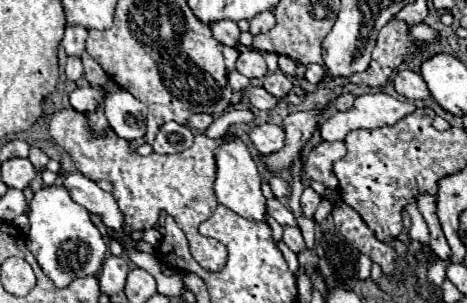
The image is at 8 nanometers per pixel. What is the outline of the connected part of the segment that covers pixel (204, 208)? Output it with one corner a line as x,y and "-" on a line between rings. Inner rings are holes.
60,110
58,114
52,116
50,136
60,148
64,148
64,152
68,152
78,172
82,172
90,180
112,182
114,186
112,196
116,198
120,212
124,214
124,222
128,222
128,230
132,232
138,230
138,224
142,224
144,228
154,228
160,212
164,210
184,230
190,242
190,252
202,268
212,272
224,268
228,250
224,248
222,242
214,238
204,238
198,232
198,226
204,220
208,220
218,206
218,200
214,196
214,180
216,180
214,150
220,144
224,144
230,136
208,138
206,134
198,134
192,148
180,154
160,156
152,152
150,156
140,156
136,150
130,148
130,142
116,136
112,128
108,128
102,136
92,134
92,130
88,128
86,114
80,114
76,110

